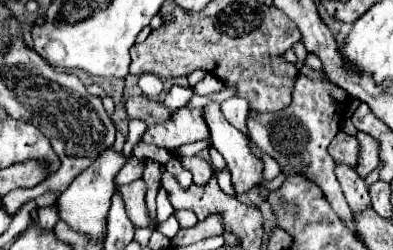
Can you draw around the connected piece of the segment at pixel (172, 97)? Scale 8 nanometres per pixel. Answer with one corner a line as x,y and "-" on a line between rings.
172,86
172,90
164,96
164,104
166,106
172,106
172,110
178,110
178,108
184,108
186,102
192,98
194,90
192,88
182,88
182,86

